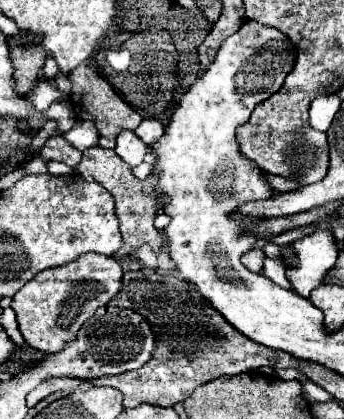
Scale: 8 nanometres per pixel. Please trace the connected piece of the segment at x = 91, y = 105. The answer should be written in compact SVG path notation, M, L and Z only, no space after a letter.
M82 62L78 68L74 68L70 74L68 74L68 80L72 82L72 106L74 106L74 112L78 118L82 120L92 120L100 132L100 146L102 148L114 148L116 146L116 136L120 130L128 128L128 130L134 130L140 122L142 122L142 116L132 108L128 106L114 90L112 86L102 78L98 76L98 72Z

